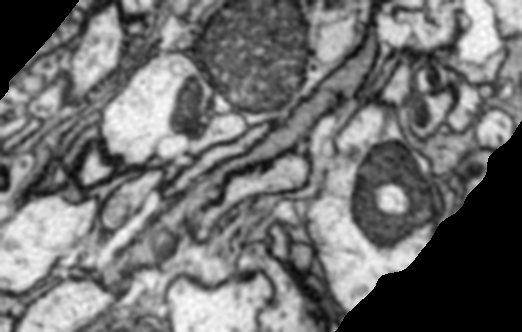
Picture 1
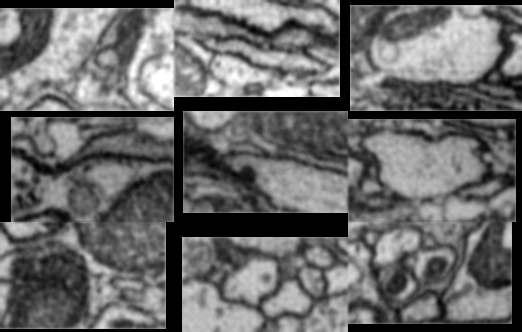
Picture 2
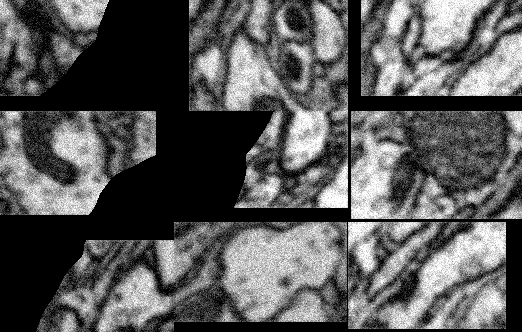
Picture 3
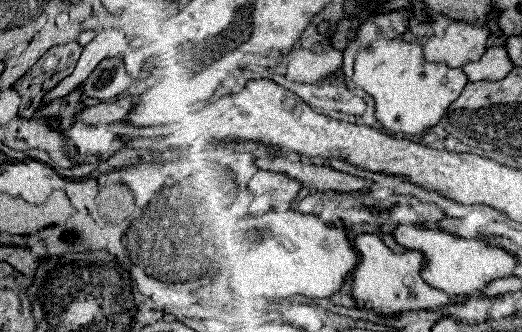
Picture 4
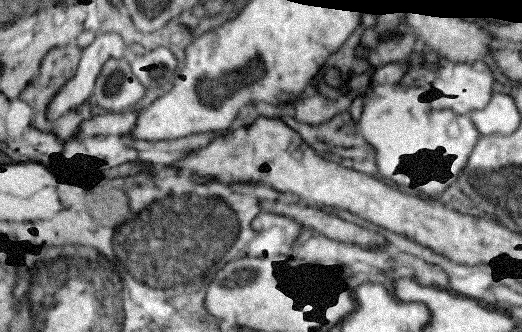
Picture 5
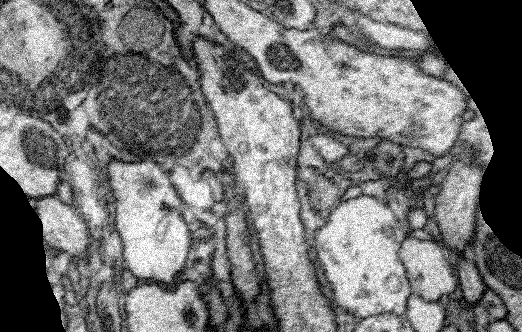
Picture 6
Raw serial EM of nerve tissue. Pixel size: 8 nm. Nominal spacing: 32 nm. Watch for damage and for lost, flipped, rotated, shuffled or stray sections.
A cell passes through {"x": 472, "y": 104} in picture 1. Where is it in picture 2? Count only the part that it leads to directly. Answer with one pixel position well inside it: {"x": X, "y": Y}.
{"x": 393, "y": 247}

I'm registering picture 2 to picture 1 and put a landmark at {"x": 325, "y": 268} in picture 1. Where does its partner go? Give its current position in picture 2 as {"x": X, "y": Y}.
{"x": 103, "y": 28}

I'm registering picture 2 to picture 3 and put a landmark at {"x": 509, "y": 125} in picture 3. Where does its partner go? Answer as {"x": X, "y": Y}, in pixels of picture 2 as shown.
{"x": 128, "y": 184}

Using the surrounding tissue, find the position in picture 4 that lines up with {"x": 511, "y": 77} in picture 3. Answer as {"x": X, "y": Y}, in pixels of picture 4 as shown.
{"x": 490, "y": 174}

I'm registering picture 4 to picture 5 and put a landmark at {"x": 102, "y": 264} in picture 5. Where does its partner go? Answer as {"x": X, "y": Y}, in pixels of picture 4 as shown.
{"x": 111, "y": 262}

